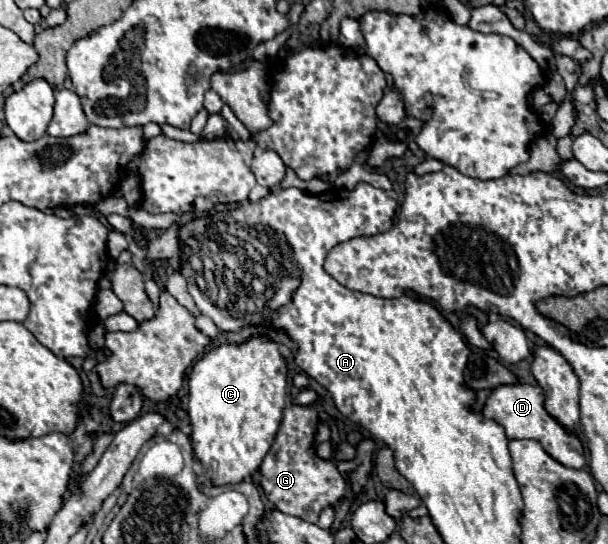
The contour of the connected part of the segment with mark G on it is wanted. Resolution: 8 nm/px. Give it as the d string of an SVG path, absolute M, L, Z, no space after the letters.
M317 400L313 406L307 408L297 404L285 408L277 438L261 464L261 476L263 476L261 486L267 498L275 504L275 508L279 512L307 520L311 524L317 524L319 512L325 506L335 506L345 494L345 480L341 478L335 462L321 460L315 456L313 434L319 422L319 414L317 414L319 404L321 400Z

